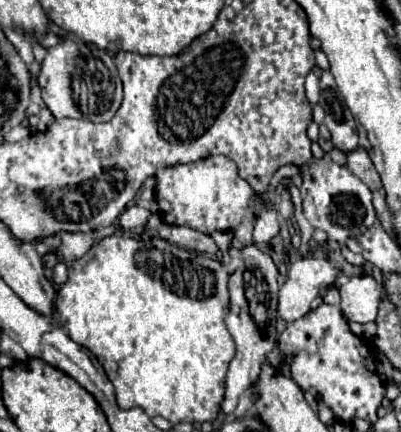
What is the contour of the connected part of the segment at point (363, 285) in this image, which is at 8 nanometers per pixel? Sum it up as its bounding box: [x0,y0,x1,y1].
[342,275,382,323]

